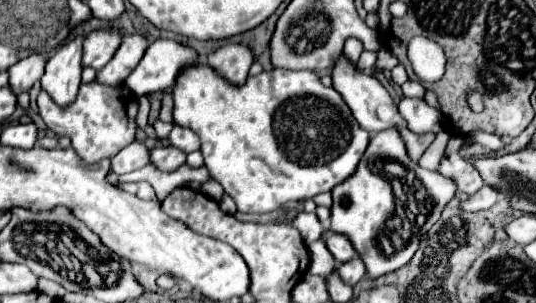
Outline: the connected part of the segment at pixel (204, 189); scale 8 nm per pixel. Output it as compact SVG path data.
M209 179L209 181L205 181L205 183L201 185L201 193L205 193L207 197L211 197L211 199L219 201L219 199L221 199L221 195L223 195L223 187L221 187L219 183L215 183L213 179Z

